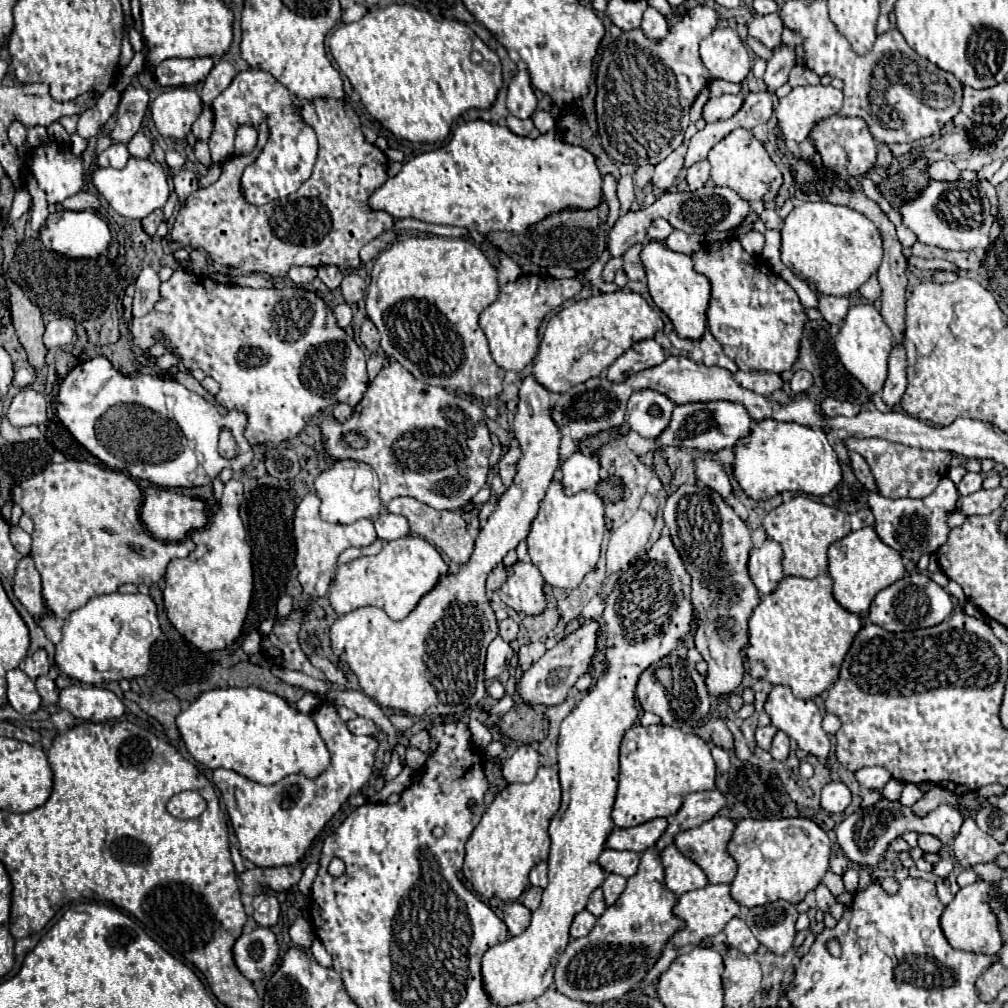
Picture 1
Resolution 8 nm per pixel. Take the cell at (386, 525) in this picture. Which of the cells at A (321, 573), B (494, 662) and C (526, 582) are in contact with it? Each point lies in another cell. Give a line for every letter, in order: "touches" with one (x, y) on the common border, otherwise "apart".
A: touches (374, 529)
B: apart
C: apart

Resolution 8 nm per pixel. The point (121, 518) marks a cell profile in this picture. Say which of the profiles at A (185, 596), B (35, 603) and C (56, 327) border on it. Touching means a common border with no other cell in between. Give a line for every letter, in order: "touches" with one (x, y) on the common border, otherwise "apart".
A: touches (180, 558)
B: touches (41, 583)
C: apart

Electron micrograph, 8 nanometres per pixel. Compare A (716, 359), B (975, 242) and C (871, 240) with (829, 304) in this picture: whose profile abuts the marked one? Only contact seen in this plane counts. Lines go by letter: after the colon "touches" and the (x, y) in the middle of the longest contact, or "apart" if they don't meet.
A: apart
B: apart
C: touches (834, 295)

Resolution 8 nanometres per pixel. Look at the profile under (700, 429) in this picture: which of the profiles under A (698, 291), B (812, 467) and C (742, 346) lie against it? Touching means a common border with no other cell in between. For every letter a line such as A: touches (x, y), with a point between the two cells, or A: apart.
A: apart
B: touches (745, 437)
C: apart

